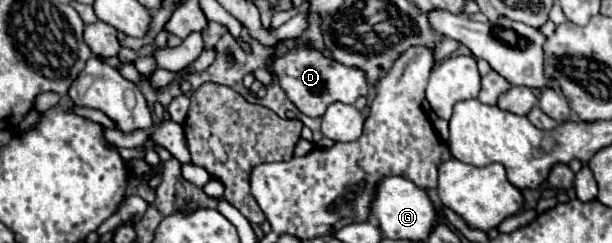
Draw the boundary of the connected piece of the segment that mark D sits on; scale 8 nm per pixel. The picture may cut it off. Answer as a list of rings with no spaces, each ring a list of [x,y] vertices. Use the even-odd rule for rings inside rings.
[[[296,42],[286,54],[272,58],[272,68],[278,72],[278,82],[284,88],[288,100],[306,116],[320,118],[324,116],[326,108],[334,102],[342,104],[354,104],[356,98],[368,96],[370,84],[366,80],[366,72],[356,66],[340,64],[328,56],[324,56],[320,50]]]

